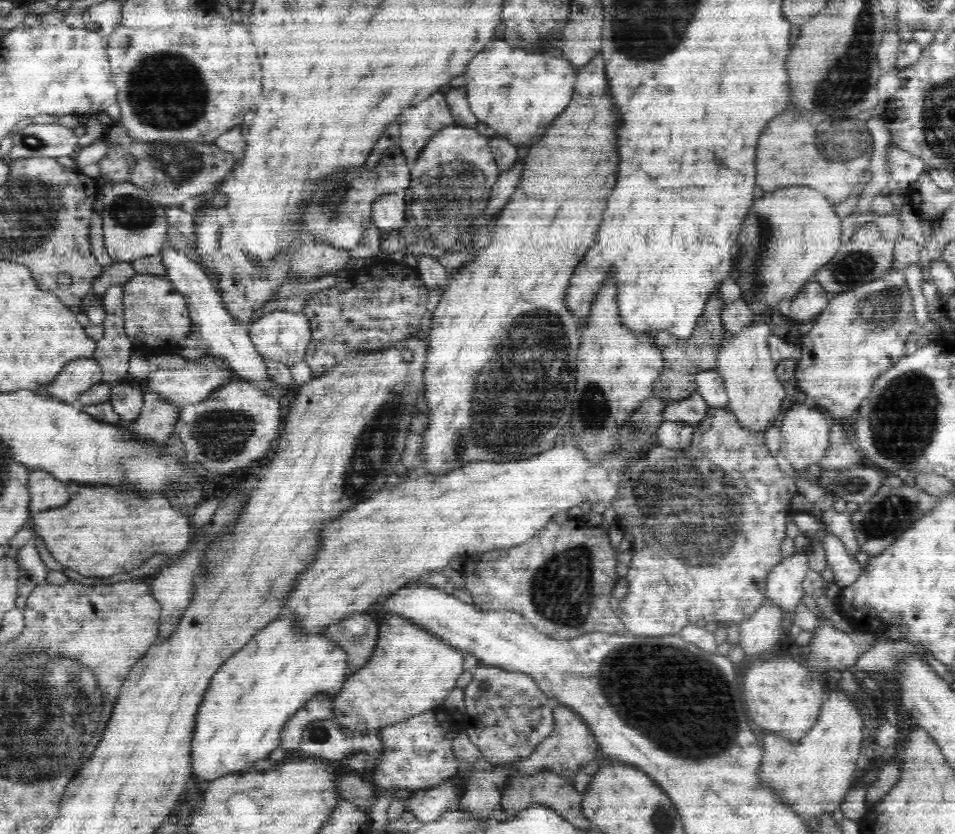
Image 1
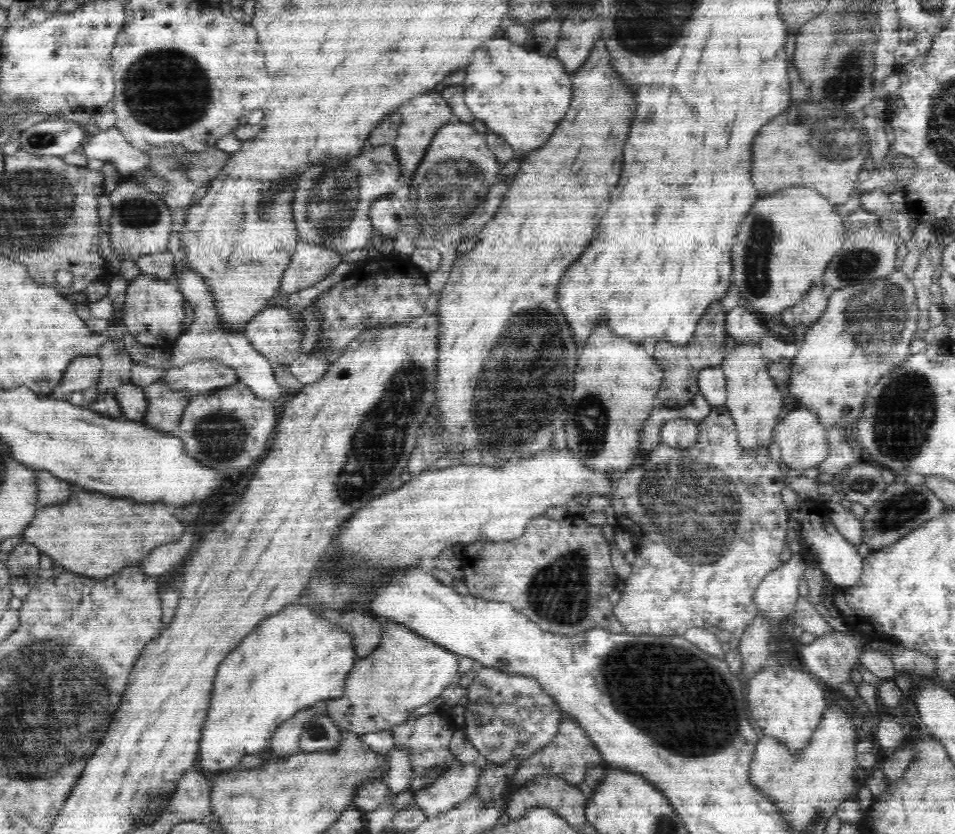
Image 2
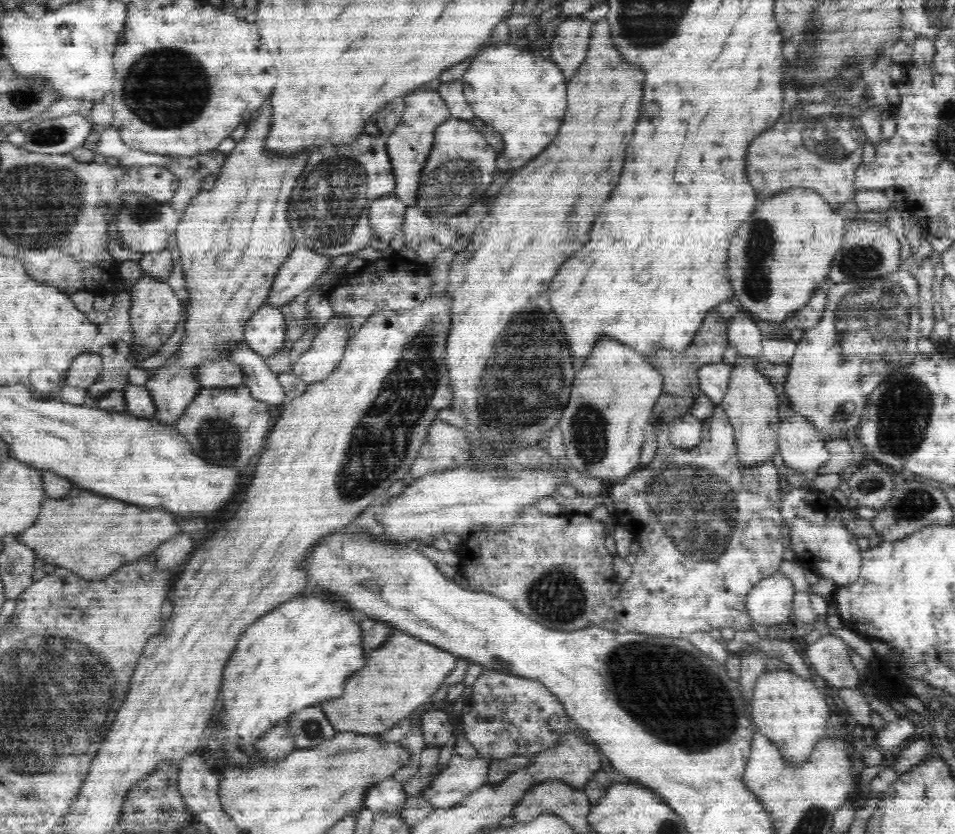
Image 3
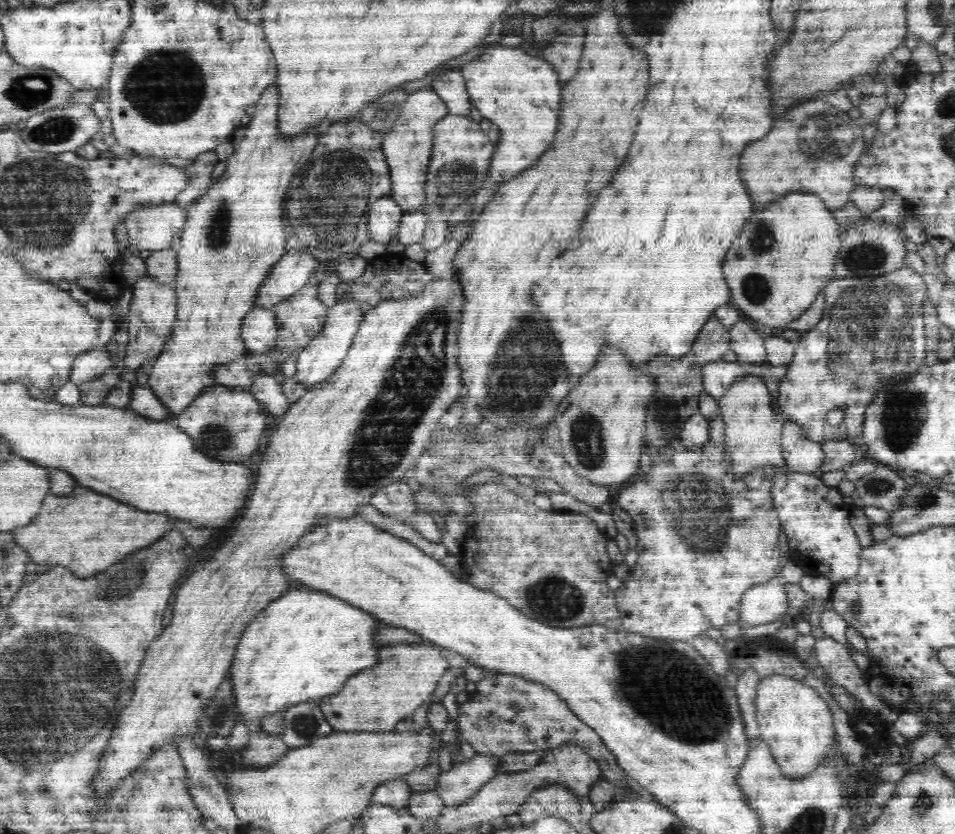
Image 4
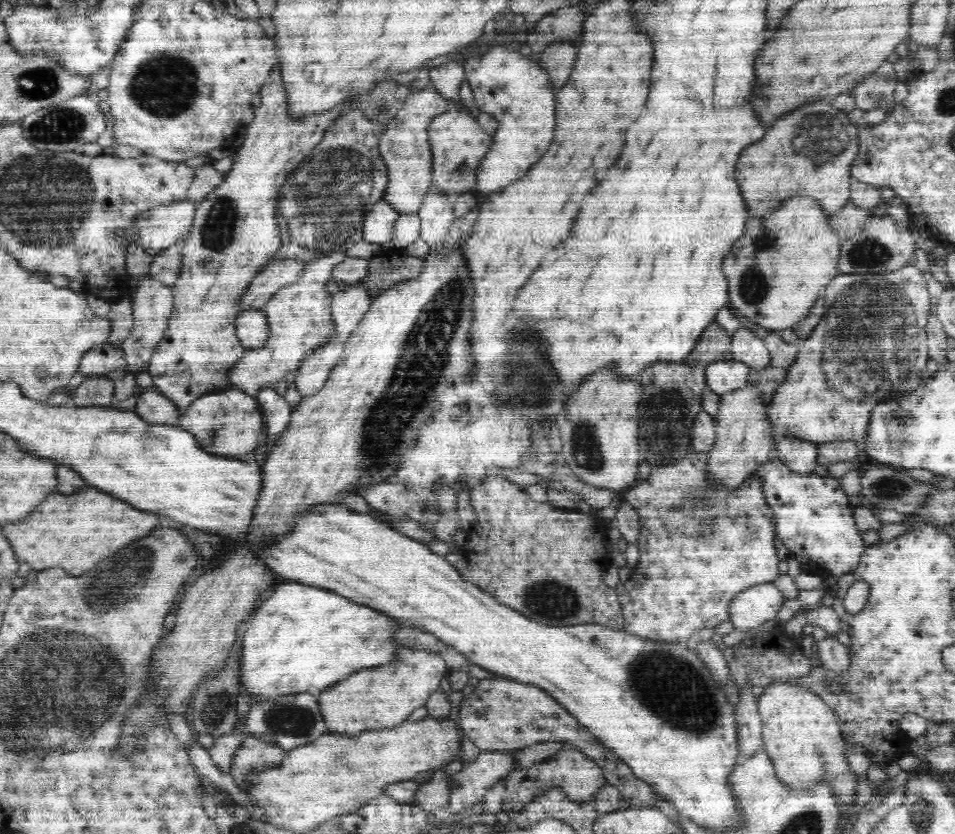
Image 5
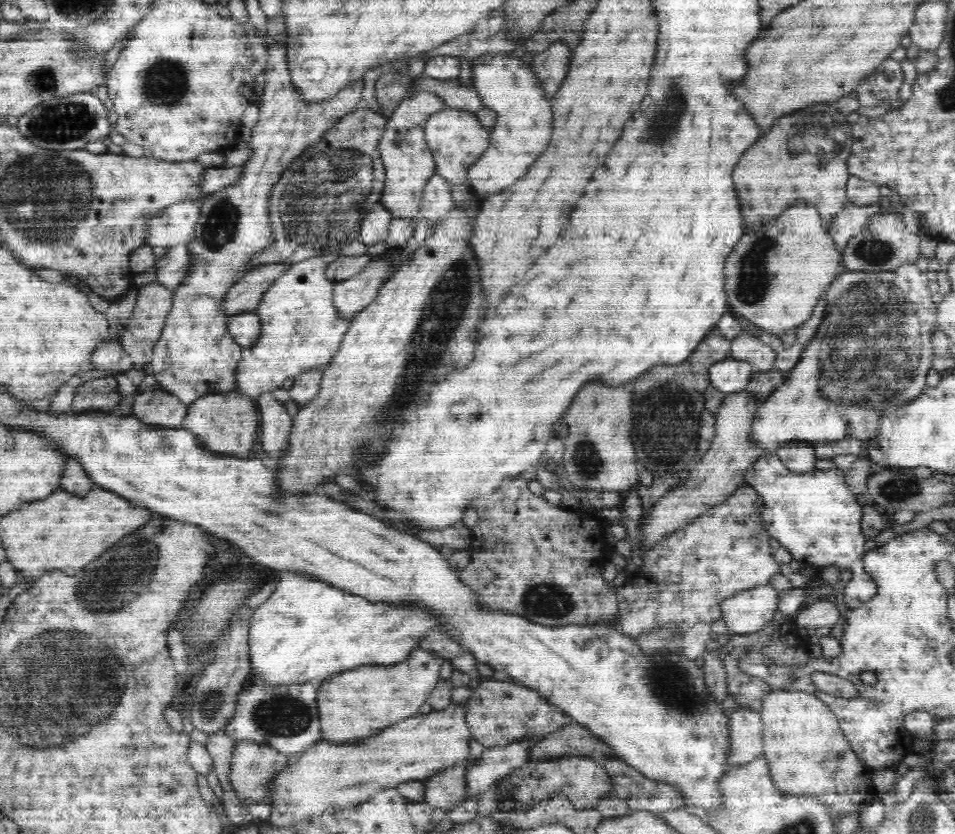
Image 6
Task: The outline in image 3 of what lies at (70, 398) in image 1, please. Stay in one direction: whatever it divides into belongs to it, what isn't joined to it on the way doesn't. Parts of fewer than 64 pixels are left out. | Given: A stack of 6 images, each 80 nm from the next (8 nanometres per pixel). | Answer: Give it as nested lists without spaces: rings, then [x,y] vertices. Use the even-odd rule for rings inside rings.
[[[99,353],[79,354],[67,370],[65,384],[87,388],[97,384],[98,377],[102,370],[102,359]]]

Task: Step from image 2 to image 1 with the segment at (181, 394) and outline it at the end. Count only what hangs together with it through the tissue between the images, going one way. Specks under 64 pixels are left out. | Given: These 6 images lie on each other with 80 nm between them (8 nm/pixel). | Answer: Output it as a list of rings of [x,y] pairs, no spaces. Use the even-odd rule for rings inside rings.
[[[149,388],[143,395],[141,415],[127,426],[137,434],[137,438],[149,439],[150,442],[166,442],[175,430],[181,408]]]

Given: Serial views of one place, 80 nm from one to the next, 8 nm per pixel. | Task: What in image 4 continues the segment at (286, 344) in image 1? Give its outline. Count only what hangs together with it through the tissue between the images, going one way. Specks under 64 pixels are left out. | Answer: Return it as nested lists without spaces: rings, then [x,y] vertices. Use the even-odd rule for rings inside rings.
[[[255,306],[243,316],[241,337],[248,352],[262,354],[270,351],[276,335],[278,329],[275,327],[275,316],[270,307]]]

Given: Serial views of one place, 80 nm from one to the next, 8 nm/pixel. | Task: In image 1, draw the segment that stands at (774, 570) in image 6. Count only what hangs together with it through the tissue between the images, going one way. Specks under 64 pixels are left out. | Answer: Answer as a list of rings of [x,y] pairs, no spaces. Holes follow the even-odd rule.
[[[710,407],[706,416],[694,425],[691,443],[686,448],[674,450],[658,444],[644,456],[634,460],[623,471],[624,482],[622,482],[622,488],[626,488],[630,492],[622,492],[618,496],[620,500],[616,500],[616,503],[611,503],[611,505],[615,507],[621,526],[624,529],[629,528],[630,534],[634,537],[630,550],[632,552],[630,570],[628,570],[627,574],[628,593],[623,601],[620,602],[618,609],[615,610],[629,633],[633,633],[636,636],[676,635],[684,626],[698,625],[705,627],[708,622],[714,621],[719,623],[719,626],[722,623],[737,624],[739,626],[742,621],[752,616],[762,606],[764,603],[763,587],[766,586],[766,578],[774,569],[774,566],[780,564],[784,559],[781,546],[785,538],[787,538],[786,518],[788,518],[788,512],[793,512],[792,498],[798,493],[795,478],[788,477],[778,467],[775,457],[772,456],[768,451],[768,447],[764,444],[763,435],[764,433],[752,435],[751,432],[740,427],[738,419],[728,408]]]

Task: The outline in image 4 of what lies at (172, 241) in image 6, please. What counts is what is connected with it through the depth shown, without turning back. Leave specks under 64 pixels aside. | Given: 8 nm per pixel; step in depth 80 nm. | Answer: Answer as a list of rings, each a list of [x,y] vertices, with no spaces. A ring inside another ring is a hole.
[[[170,202],[138,207],[125,218],[129,242],[134,249],[159,251],[168,248],[172,237],[184,230],[189,207]]]

